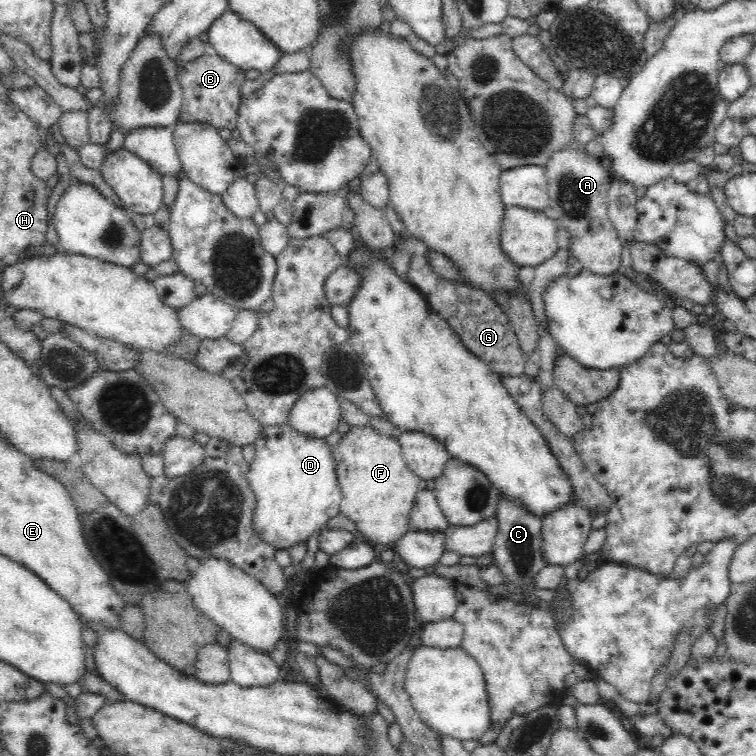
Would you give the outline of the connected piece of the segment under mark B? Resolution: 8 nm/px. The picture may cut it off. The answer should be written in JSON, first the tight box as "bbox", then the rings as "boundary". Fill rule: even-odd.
{"bbox":[176,53,246,129],"boundary":[[[216,53],[200,56],[182,68],[176,66],[176,69],[178,69],[178,82],[184,93],[178,120],[186,123],[198,121],[210,123],[216,128],[234,129],[241,103],[238,92],[246,80],[245,70],[230,64]]]}

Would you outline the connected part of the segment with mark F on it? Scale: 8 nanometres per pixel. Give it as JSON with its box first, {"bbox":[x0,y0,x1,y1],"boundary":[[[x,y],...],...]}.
{"bbox":[332,426,421,550],"boundary":[[[352,426],[351,431],[334,446],[332,453],[343,494],[339,512],[353,521],[354,532],[361,540],[376,550],[394,545],[410,530],[408,520],[421,479],[405,464],[396,437],[390,439],[378,435],[370,426]]]}

